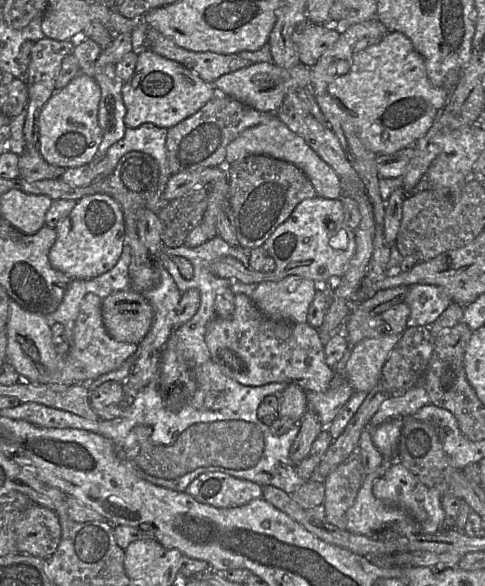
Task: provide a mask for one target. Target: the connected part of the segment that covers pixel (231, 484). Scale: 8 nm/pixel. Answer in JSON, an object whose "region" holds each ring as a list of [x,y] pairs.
{"region":[[[222,472],[199,475],[185,492],[196,501],[216,508],[240,507],[263,496],[260,485]]]}

